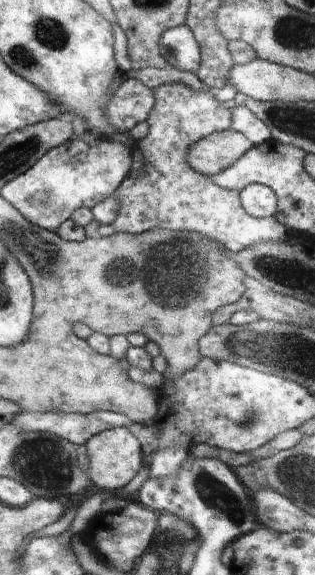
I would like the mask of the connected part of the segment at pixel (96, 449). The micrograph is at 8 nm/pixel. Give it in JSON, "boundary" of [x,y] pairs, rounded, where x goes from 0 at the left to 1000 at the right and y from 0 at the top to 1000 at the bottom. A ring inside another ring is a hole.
{"boundary":[[[365,743],[365,746],[340,746],[327,753],[298,757],[267,772],[283,797],[276,823],[295,840],[295,854],[302,854],[302,843],[314,850],[327,850],[327,854],[371,854],[390,843],[403,843],[448,816],[448,770],[422,753],[403,750],[403,744]]]}

